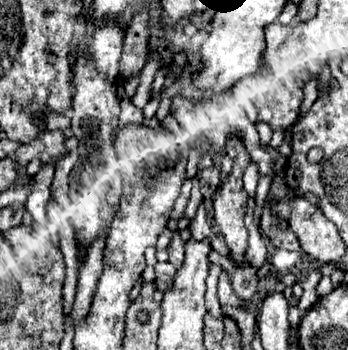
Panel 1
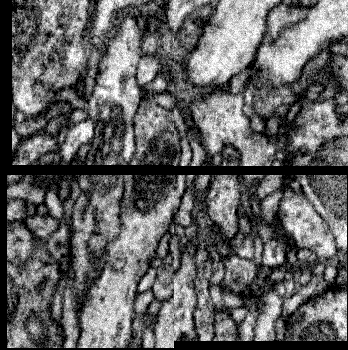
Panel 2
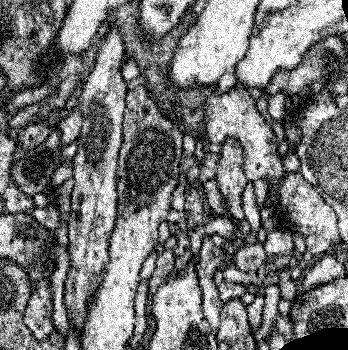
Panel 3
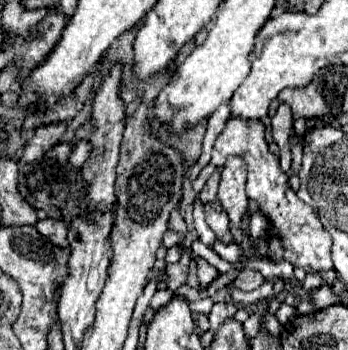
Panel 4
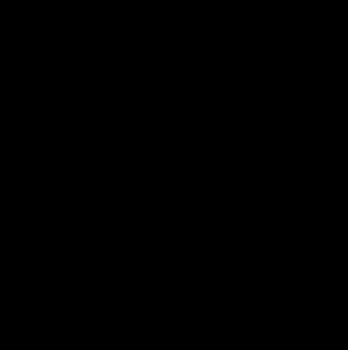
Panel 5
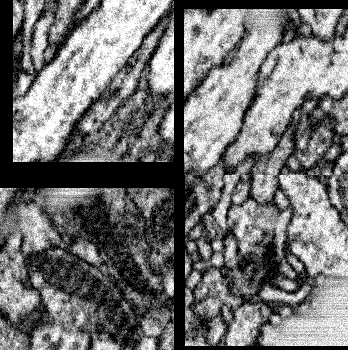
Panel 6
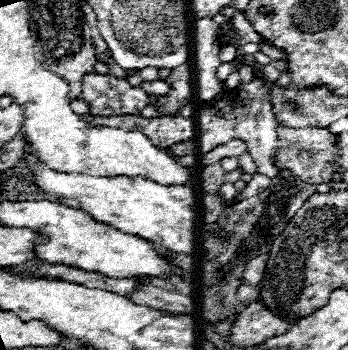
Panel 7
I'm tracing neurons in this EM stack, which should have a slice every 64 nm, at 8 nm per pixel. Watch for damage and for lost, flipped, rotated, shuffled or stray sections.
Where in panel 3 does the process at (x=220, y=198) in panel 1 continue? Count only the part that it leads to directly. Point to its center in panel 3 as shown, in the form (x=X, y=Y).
(x=230, y=177)

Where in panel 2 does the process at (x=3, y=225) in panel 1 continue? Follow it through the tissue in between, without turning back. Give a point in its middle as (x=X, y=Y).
(x=17, y=210)

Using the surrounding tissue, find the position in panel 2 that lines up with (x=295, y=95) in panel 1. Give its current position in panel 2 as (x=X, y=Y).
(x=287, y=91)

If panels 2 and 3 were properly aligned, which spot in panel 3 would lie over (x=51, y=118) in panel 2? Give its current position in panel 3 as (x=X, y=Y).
(x=38, y=117)

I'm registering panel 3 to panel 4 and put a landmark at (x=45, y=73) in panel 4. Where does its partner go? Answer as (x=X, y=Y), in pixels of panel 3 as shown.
(x=41, y=60)

